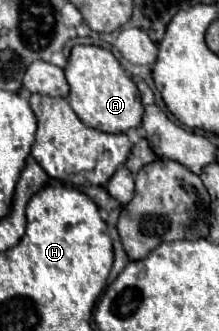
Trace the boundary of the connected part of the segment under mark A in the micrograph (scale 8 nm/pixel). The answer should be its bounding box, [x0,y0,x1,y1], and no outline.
[65,46,143,134]

